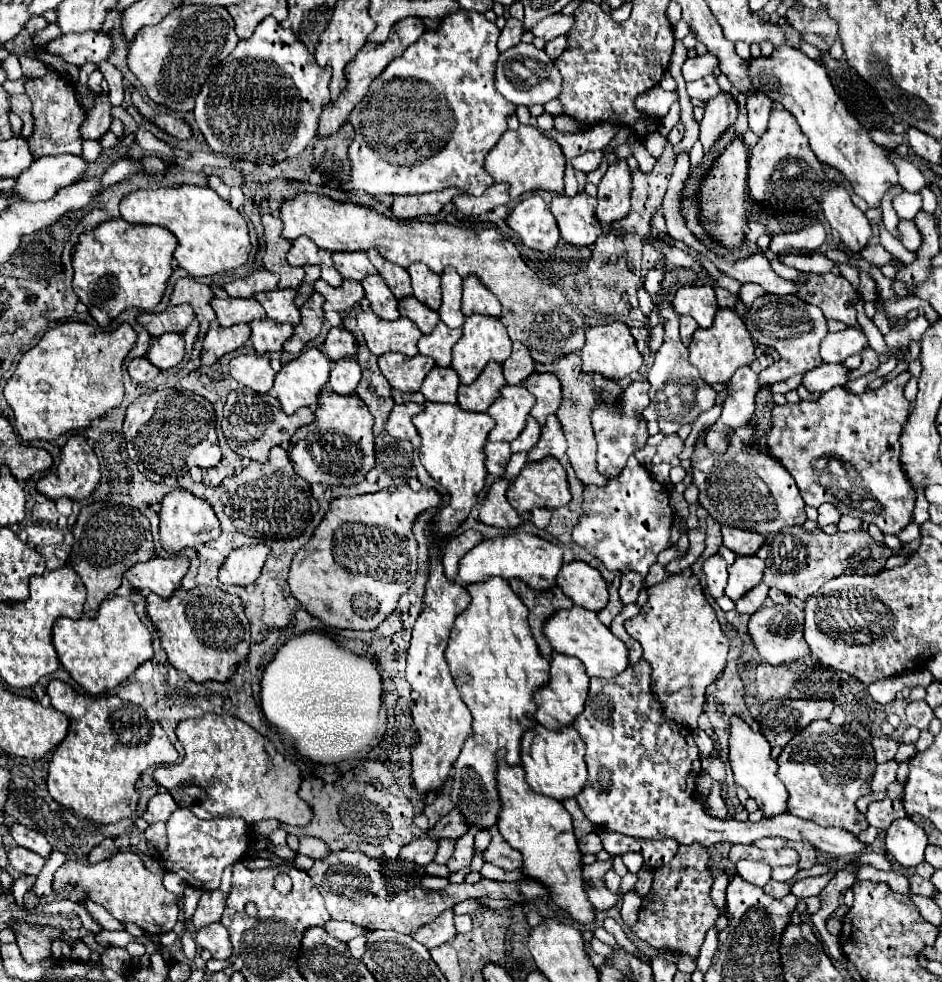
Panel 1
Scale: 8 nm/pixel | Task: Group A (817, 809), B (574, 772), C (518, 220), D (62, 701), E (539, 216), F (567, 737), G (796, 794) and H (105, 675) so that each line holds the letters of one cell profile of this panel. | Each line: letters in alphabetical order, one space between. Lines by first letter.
A G
B F
C E
D
H

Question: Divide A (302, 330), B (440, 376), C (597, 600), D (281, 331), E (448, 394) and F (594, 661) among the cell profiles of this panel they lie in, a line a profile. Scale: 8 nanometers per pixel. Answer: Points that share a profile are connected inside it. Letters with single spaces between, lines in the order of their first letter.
A
B E
C
D
F

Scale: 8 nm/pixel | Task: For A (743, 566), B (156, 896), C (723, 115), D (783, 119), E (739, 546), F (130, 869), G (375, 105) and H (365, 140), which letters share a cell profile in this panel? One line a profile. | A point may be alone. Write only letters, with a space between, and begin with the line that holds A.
A
B F
C
D
E
G H

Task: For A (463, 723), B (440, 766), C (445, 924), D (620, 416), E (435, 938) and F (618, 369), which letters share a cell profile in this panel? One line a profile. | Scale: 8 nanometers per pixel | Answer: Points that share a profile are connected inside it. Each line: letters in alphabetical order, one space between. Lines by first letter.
A B
C E
D
F

